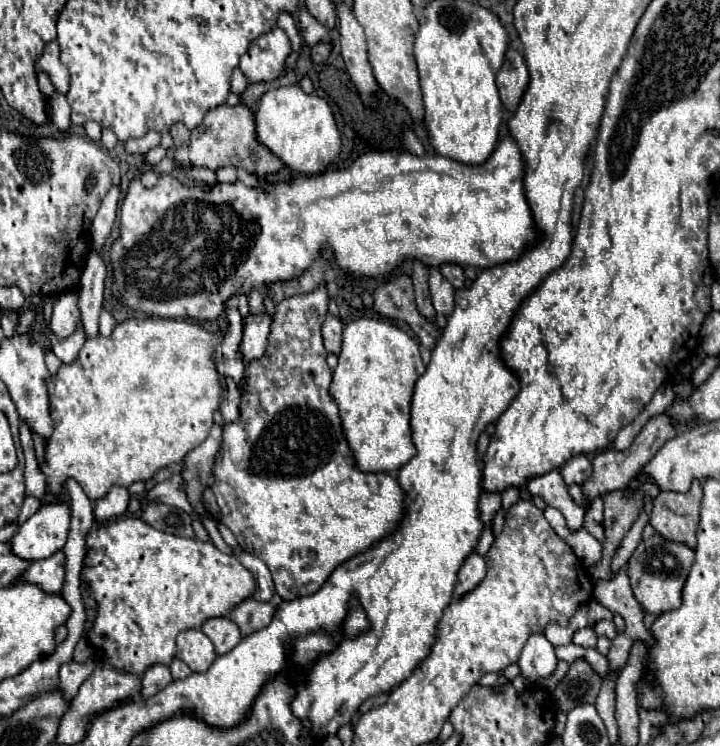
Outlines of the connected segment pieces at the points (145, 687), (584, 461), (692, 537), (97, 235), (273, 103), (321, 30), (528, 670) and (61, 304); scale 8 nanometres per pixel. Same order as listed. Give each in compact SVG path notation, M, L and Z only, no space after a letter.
M152 665L142 677L142 699L148 699L148 697L160 693L172 681L174 679L166 665Z
M586 455L572 457L568 463L564 463L564 467L560 467L560 475L568 487L574 483L582 485L592 475L592 463Z
M694 481L688 493L662 491L650 513L650 523L658 535L664 539L684 543L686 547L696 547L696 529L700 521L702 485Z
M116 185L106 193L98 215L92 221L92 249L100 249L100 245L110 235L110 229L112 229L114 219L116 219L118 201L120 201L120 187Z
M298 85L266 91L256 105L254 121L258 143L274 153L294 173L324 173L340 153L340 133L330 105L316 95L306 95Z
M300 7L298 9L298 27L300 27L300 33L304 37L304 41L308 45L316 45L318 41L324 41L324 39L330 39L330 33L324 25L320 25L310 13L306 7Z
M542 633L530 635L518 659L522 675L532 681L548 677L556 669L556 663L558 659L554 655L552 643Z
M66 291L54 305L50 329L56 333L58 339L70 337L80 325L80 309L76 305L76 293Z

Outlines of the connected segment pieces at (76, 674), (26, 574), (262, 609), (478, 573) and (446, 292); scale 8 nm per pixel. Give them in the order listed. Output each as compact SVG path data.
M66 663L60 667L60 687L64 689L68 701L78 693L80 685L90 677L90 673L92 669L84 669L84 665L78 663Z
M58 551L48 559L30 563L30 567L24 569L18 579L12 581L12 585L18 583L32 583L48 595L60 595L64 583L64 553Z
M274 595L270 601L266 603L260 603L256 601L254 597L248 597L244 599L242 603L238 603L232 611L230 611L230 619L240 627L242 635L250 635L258 629L264 629L268 627L268 623L272 621L272 615L276 613L276 607L280 605L280 597Z
M472 553L464 561L464 565L460 567L460 571L458 571L458 581L456 581L456 587L454 587L454 597L456 599L464 597L472 589L476 589L484 581L484 577L486 577L484 557L480 557L478 553Z
M430 269L430 295L432 295L432 305L438 315L448 317L454 307L454 287L440 275L438 269Z

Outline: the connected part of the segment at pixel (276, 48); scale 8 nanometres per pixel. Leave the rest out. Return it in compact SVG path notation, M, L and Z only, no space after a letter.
M276 27L260 35L250 45L248 53L240 59L240 69L246 75L248 83L276 81L280 75L284 75L286 59L290 53L292 47L286 31Z

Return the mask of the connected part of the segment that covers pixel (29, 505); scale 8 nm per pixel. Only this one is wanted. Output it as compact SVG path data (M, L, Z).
M26 497L26 499L24 499L24 505L22 505L22 511L20 511L20 515L18 515L18 519L12 521L12 523L14 523L14 525L22 525L24 521L28 521L28 519L38 511L38 507L40 507L40 501L38 501L38 499Z

